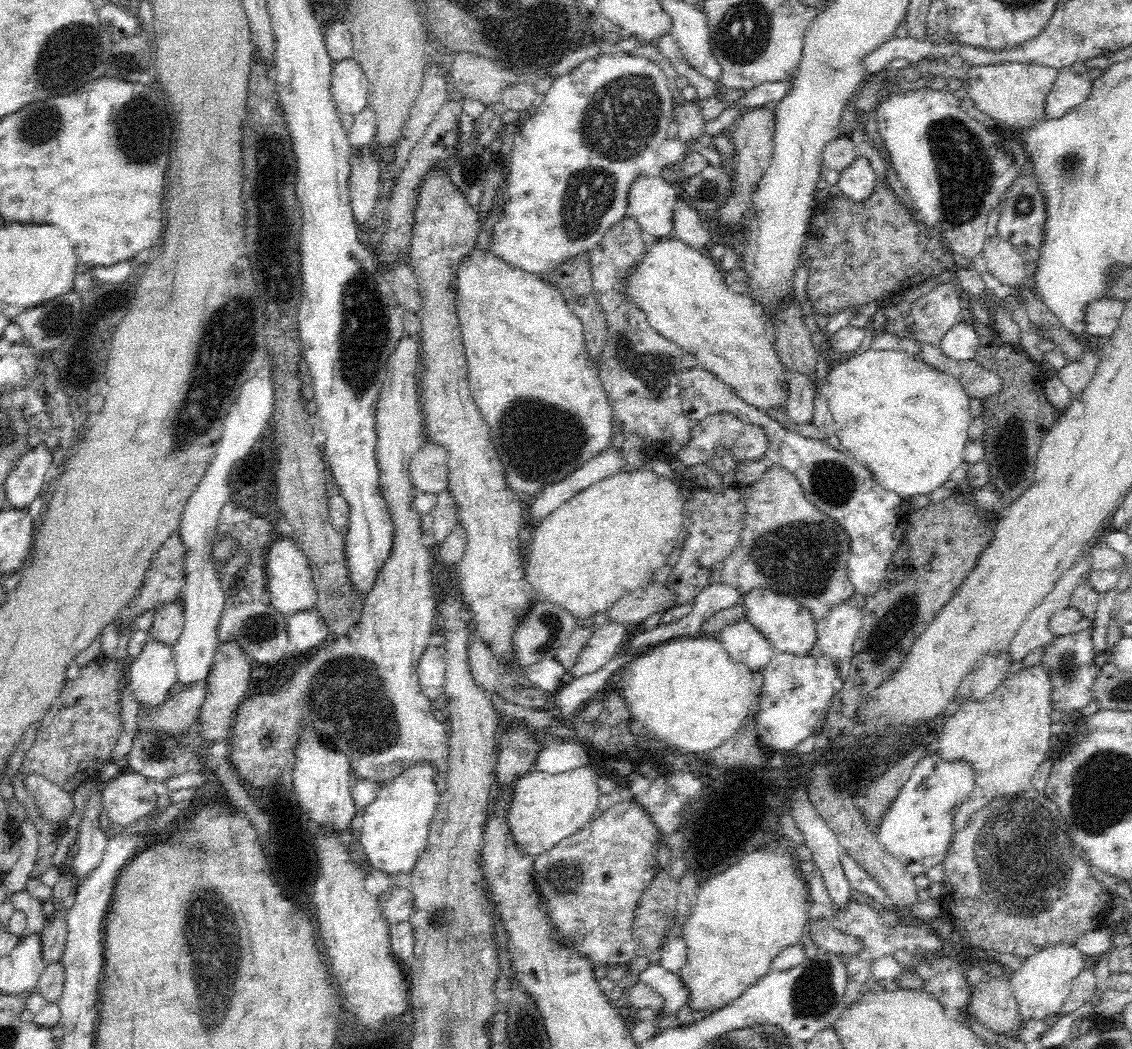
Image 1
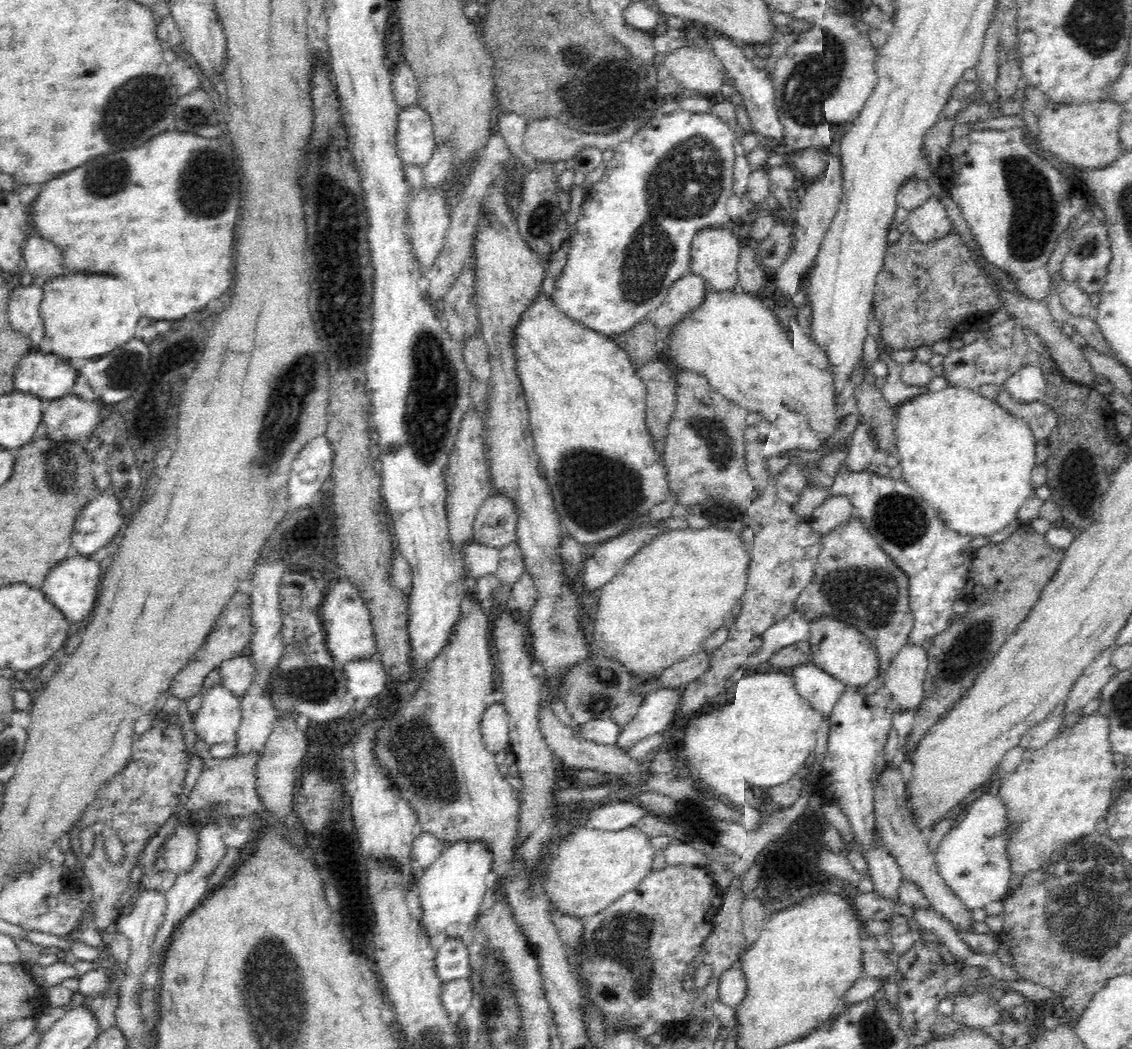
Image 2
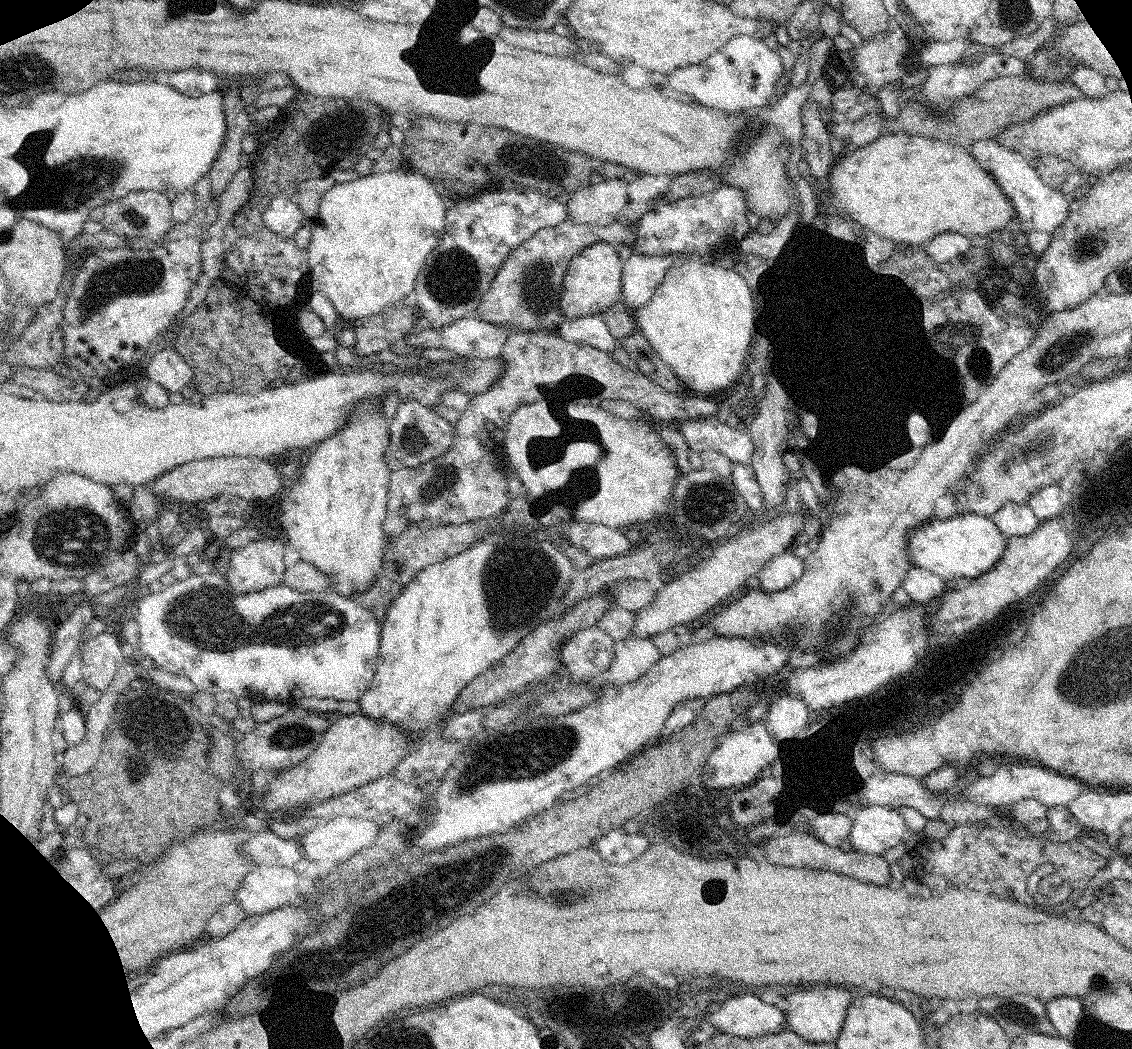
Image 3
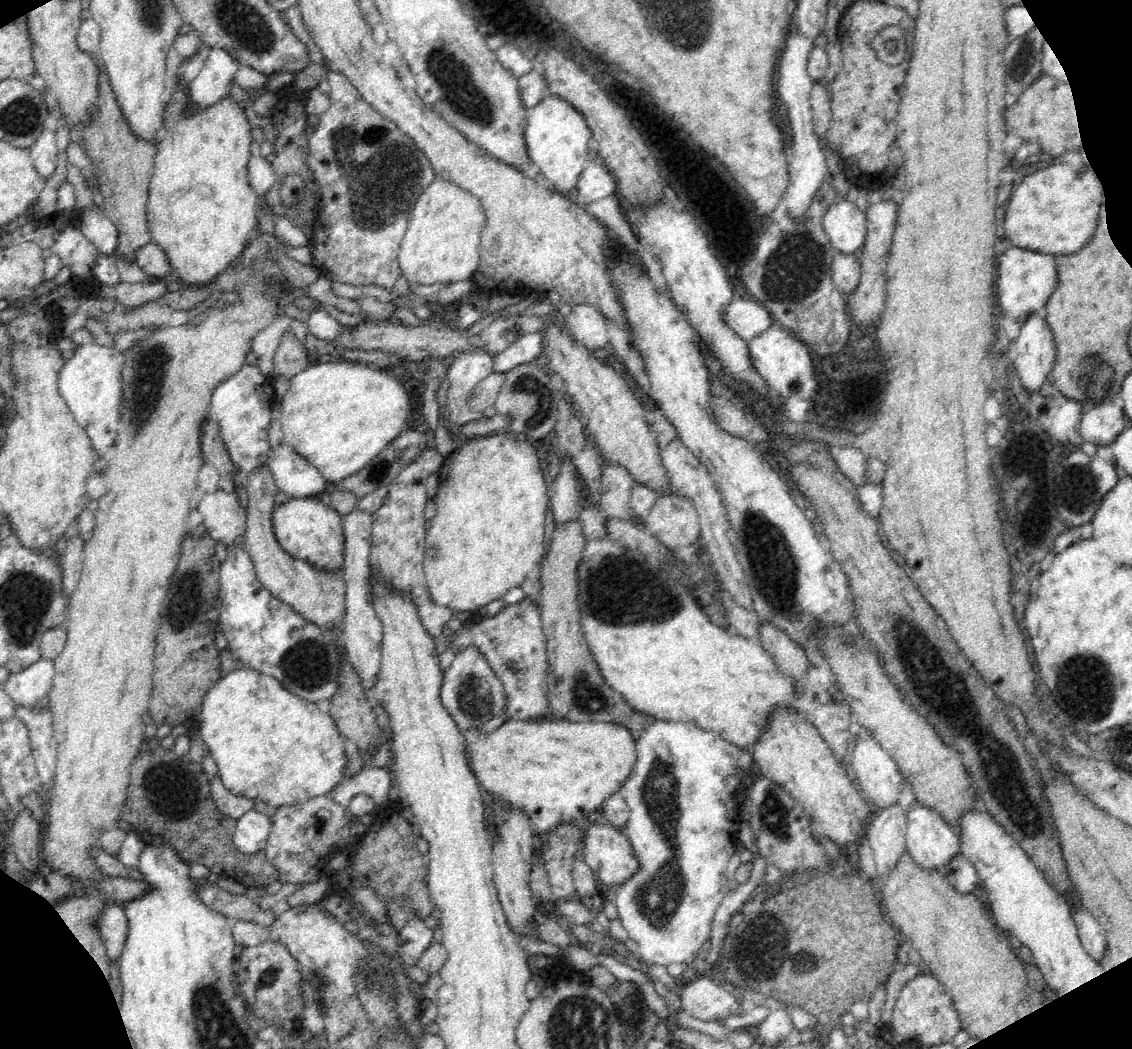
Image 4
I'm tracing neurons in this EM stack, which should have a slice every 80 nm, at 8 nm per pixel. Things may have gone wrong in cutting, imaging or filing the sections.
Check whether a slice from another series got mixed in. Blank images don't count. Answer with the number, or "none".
none

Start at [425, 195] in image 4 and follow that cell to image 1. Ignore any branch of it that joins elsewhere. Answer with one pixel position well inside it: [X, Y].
[548, 808]

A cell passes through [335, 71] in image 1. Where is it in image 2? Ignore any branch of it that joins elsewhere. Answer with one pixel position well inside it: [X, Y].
[416, 143]

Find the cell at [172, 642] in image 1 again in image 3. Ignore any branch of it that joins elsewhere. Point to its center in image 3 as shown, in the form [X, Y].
[835, 828]

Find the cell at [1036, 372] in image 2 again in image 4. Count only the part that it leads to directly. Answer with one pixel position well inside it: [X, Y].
[249, 833]

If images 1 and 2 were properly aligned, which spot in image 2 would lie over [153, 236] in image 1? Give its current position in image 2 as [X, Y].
[219, 291]

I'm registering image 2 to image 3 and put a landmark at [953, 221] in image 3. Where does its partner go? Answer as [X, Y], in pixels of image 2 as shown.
[748, 1001]

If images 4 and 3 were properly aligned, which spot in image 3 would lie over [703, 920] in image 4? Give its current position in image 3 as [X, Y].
[183, 663]

